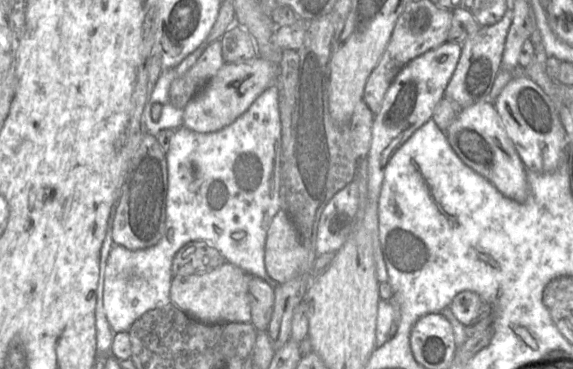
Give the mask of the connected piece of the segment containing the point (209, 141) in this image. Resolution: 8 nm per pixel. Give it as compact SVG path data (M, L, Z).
M275 84L267 87L244 114L219 131L198 133L184 126L175 130L166 151L168 188L167 230L164 237L156 245L142 250L129 250L114 243L106 260L103 307L114 333L128 331L145 312L171 304L173 258L191 241L208 242L220 251L226 262L259 277L273 287L279 284L268 275L264 255L268 228L275 214L281 210L279 191L282 151L278 89Z

